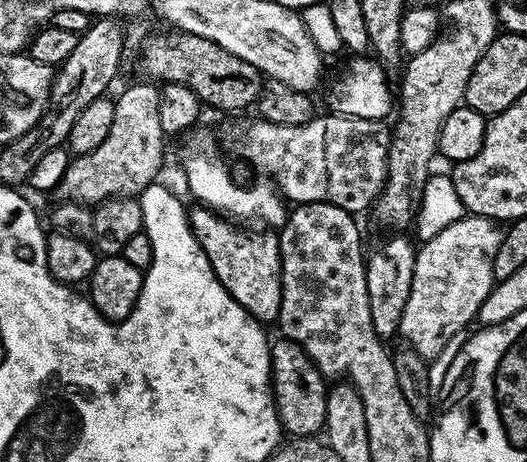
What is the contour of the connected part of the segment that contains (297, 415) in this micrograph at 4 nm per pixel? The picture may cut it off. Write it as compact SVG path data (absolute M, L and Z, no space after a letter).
M273 339L270 347L272 394L276 397L276 413L280 419L280 427L292 438L315 437L326 422L326 398L329 390L326 378L316 369L312 359L292 340Z

